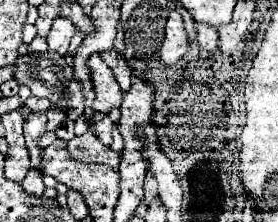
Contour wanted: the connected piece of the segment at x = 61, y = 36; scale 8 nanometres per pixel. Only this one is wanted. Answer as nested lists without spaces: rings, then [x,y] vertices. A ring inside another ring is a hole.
[[[58,16],[58,18],[54,20],[54,24],[52,24],[52,30],[50,30],[48,38],[46,38],[46,40],[48,40],[48,50],[58,52],[58,54],[64,56],[64,54],[68,52],[70,38],[74,36],[74,32],[76,32],[76,28],[74,28],[72,20]]]

